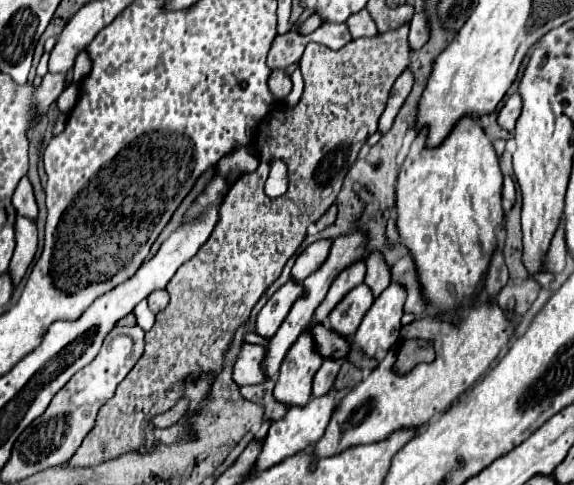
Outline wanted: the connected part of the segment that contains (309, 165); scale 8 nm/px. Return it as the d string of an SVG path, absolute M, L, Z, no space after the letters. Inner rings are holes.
M403 25L395 31L375 35L369 39L353 39L339 51L329 49L321 43L309 43L301 57L301 73L305 79L305 89L295 107L283 105L281 109L271 111L257 127L251 145L259 157L259 167L253 173L243 175L229 191L225 201L219 207L219 221L211 237L201 245L199 253L183 263L173 279L167 283L171 295L169 305L155 319L155 325L145 335L145 353L127 373L127 377L117 385L115 395L99 409L93 429L87 433L79 449L73 453L67 467L93 467L103 461L115 459L129 451L147 453L157 445L175 445L189 441L193 431L193 417L199 413L199 407L209 403L211 385L217 375L223 371L225 353L231 347L235 331L243 327L251 315L251 309L257 305L261 295L269 285L281 275L289 257L299 249L307 235L307 227L315 223L337 199L343 177L349 167L355 163L363 143L369 135L377 131L377 121L385 109L389 91L395 79L409 65L409 45L407 45L409 25ZM273 159L279 159L287 165L289 171L289 189L277 199L265 195L263 185L267 181L269 165ZM179 399L187 399L187 411L183 417L165 429L153 425L153 417L171 409Z

